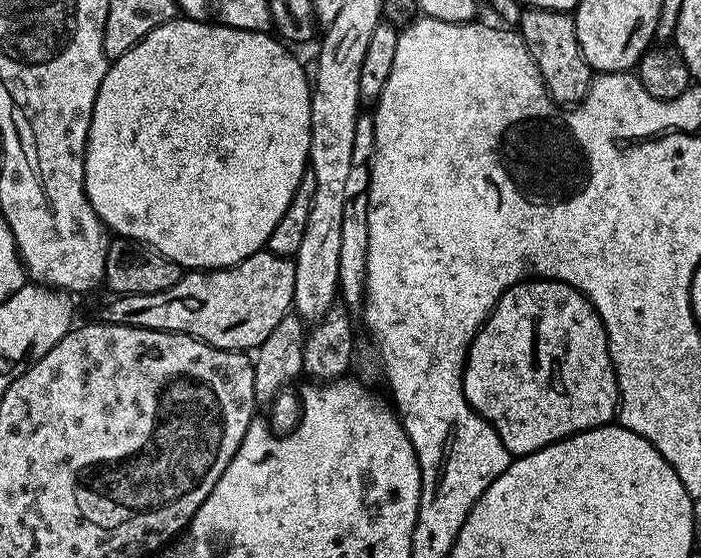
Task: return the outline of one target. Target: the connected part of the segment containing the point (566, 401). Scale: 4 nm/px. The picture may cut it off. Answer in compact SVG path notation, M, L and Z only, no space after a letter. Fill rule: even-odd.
M532 278L516 283L510 295L516 307L516 448L511 455L529 456L587 428L613 423L618 412L618 389L608 335L602 318L583 292L561 280Z

